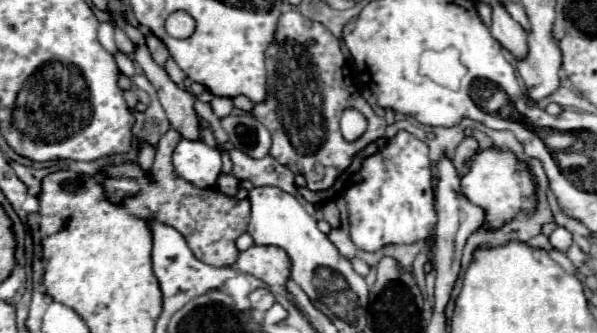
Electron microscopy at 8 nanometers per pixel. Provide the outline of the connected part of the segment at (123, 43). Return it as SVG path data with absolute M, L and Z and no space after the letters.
M114 24L114 28L116 28L116 46L118 46L118 50L122 52L122 54L134 54L136 52L136 44L126 36L126 32L124 30L120 30L116 24Z

